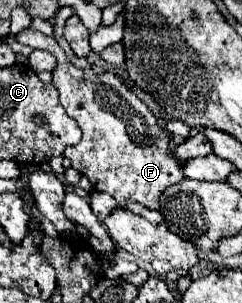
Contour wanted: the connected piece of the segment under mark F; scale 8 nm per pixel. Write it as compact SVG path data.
M28 27L16 35L16 41L30 45L32 49L46 49L58 59L58 67L52 71L52 83L60 91L62 107L82 129L82 141L64 151L64 157L72 161L72 167L88 177L94 189L110 193L118 205L132 199L148 209L158 209L158 195L184 177L180 163L168 153L170 137L158 125L152 111L130 93L114 73L94 75L92 71L76 69L54 37Z

